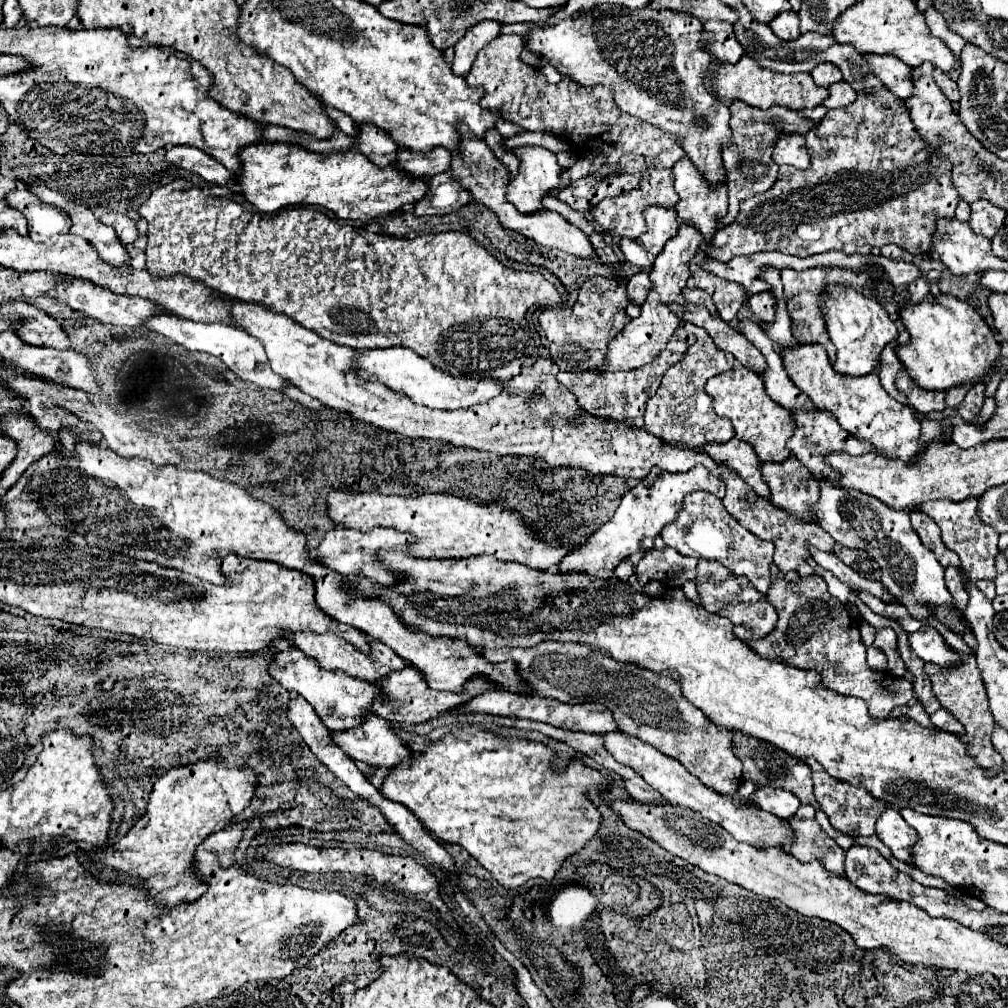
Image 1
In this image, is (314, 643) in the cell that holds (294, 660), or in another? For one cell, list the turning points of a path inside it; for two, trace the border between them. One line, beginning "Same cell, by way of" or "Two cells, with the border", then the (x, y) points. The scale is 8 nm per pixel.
Two cells, with the border (295, 647), (310, 659), (317, 660), (317, 664), (320, 664), (321, 668), (343, 671), (345, 674), (357, 678)

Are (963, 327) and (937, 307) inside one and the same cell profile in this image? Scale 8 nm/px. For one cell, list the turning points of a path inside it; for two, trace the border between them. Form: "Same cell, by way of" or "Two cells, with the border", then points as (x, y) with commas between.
Same cell, by way of (950, 318)

